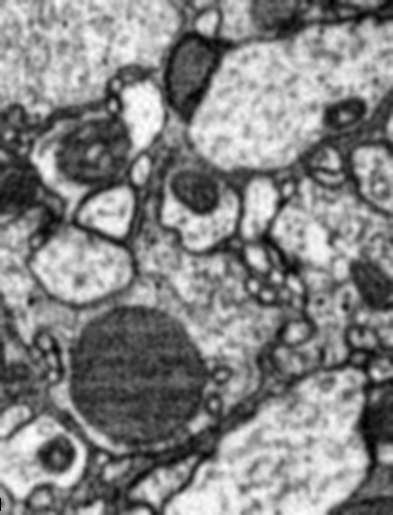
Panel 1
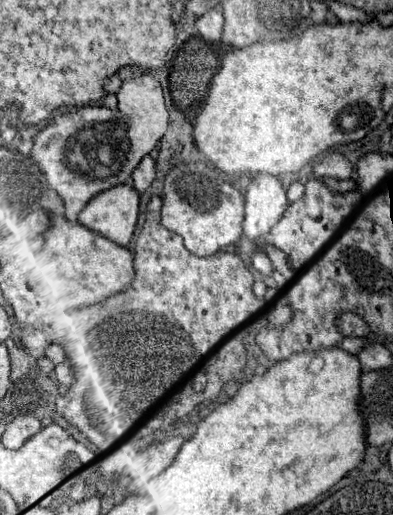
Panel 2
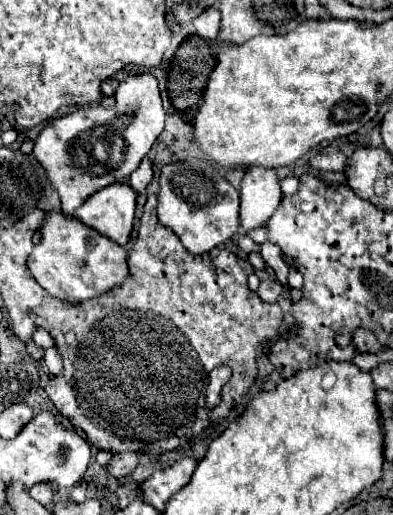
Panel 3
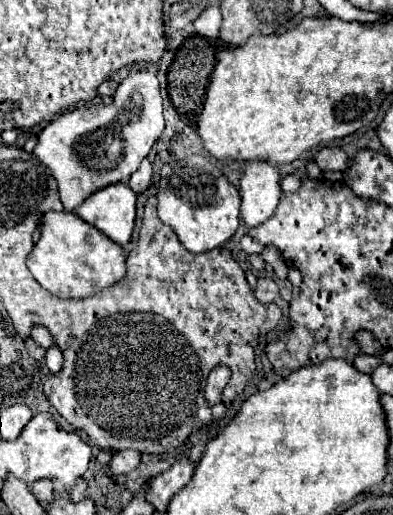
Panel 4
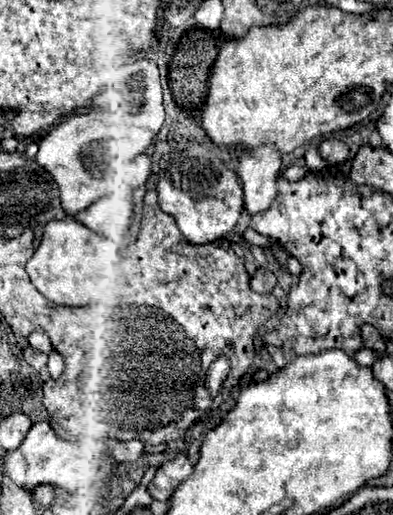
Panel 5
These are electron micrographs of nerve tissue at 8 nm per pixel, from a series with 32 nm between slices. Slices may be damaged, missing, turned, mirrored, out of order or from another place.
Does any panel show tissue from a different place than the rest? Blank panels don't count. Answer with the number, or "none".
none

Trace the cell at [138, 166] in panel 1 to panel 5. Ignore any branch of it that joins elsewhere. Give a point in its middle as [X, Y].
[137, 173]

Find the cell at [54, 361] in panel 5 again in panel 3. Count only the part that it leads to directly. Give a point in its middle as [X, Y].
[53, 359]

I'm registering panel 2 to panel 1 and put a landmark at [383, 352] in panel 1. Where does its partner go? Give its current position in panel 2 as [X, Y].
[372, 337]

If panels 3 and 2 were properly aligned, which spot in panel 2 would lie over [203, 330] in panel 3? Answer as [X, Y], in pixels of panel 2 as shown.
[208, 334]

